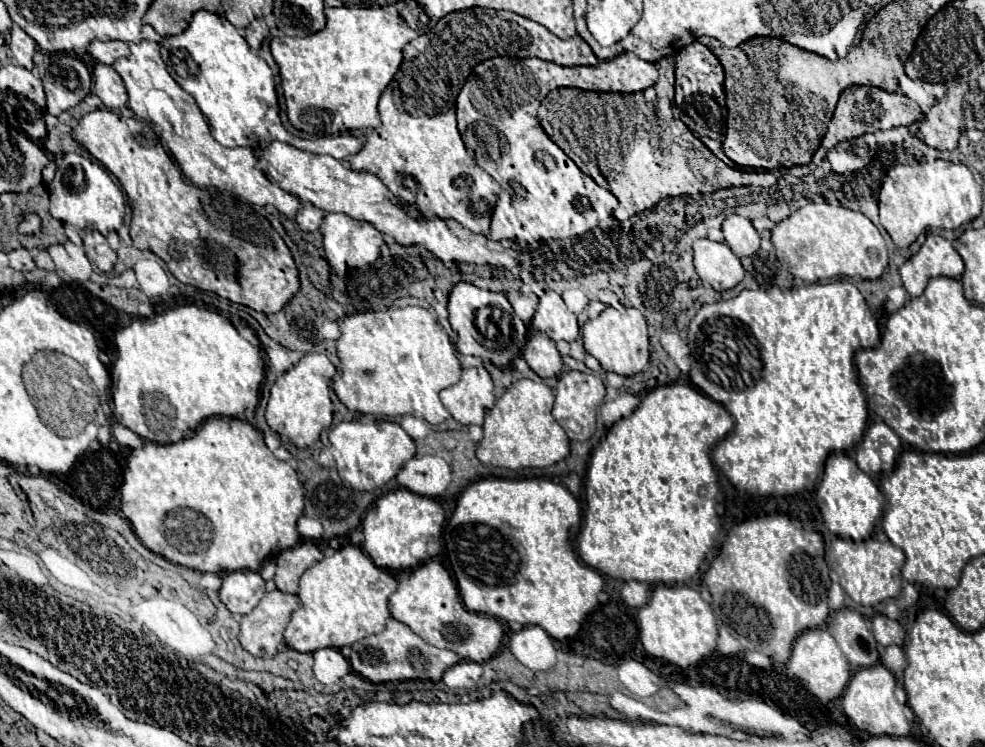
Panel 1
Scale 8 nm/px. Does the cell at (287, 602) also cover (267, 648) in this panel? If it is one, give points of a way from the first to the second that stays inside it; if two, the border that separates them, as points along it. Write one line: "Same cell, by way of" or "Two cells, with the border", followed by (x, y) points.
Same cell, by way of (266, 639)

